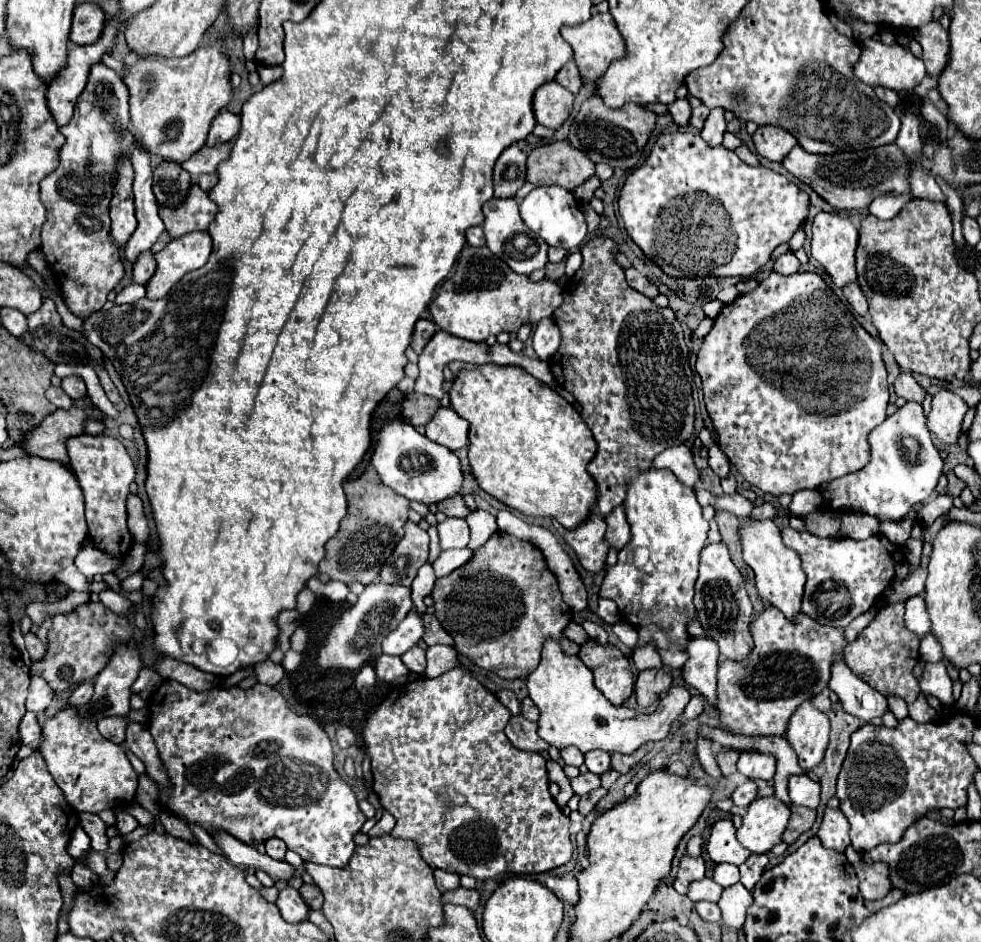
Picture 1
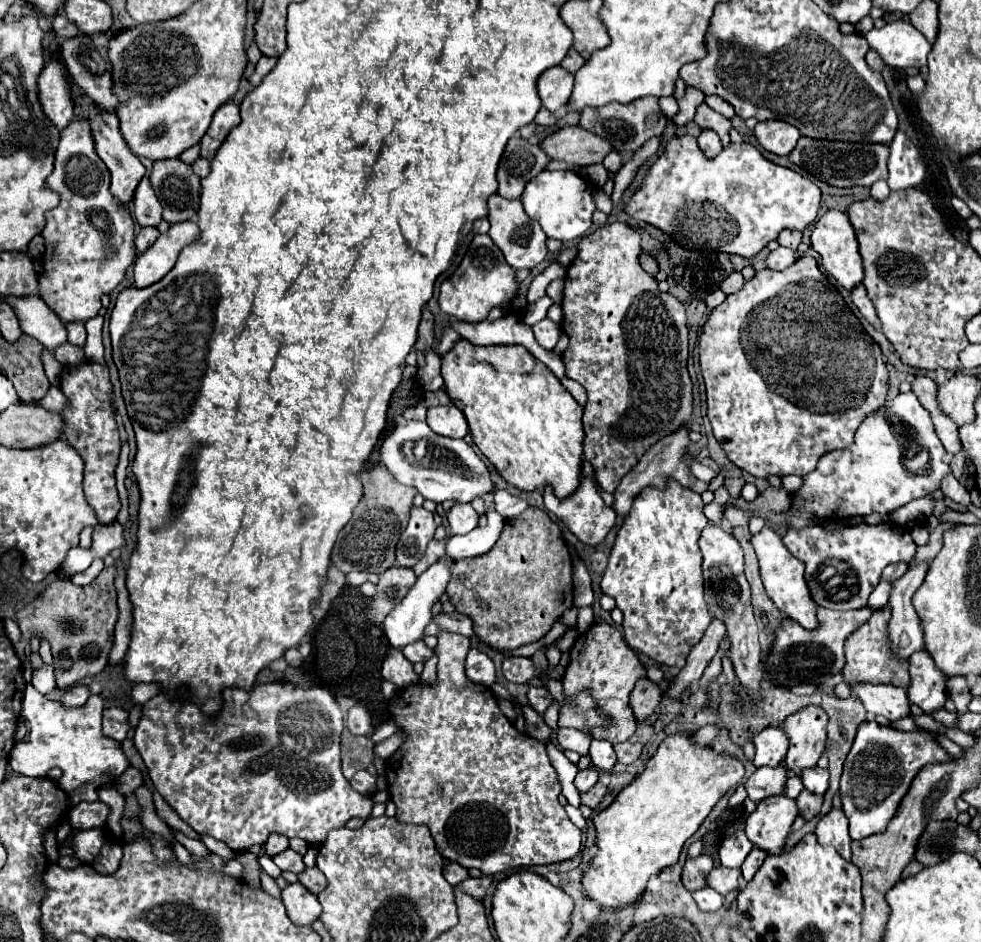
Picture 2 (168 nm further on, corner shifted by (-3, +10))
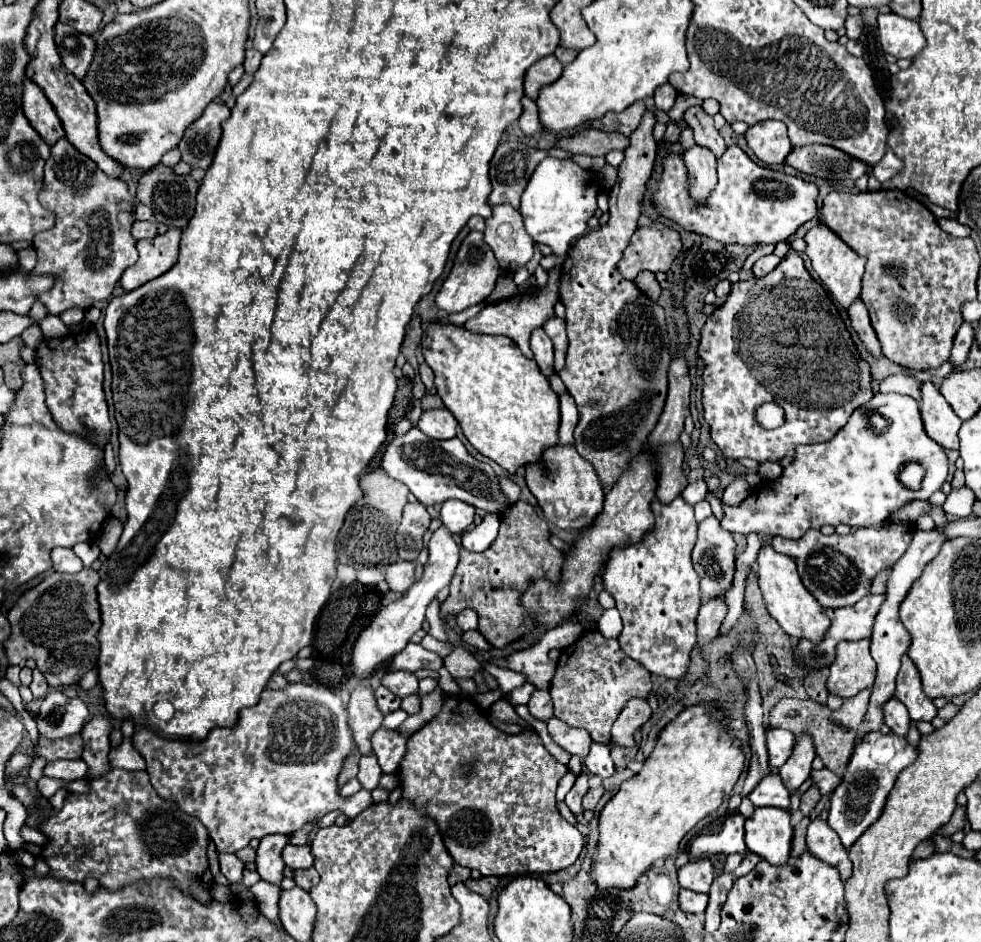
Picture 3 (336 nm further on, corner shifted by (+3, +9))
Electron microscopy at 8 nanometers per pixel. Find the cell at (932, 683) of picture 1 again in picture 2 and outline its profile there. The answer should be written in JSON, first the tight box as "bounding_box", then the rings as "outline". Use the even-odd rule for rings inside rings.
{"bounding_box":[907,651,947,715],"outline":[[[919,651],[909,657],[909,673],[911,673],[911,683],[907,687],[909,701],[921,707],[925,715],[933,715],[935,711],[943,709],[947,701],[945,695],[947,677],[941,671],[937,671],[927,651]]]}

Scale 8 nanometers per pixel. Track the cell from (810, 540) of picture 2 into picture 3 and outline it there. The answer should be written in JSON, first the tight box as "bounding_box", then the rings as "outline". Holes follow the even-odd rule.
{"bounding_box":[771,522,913,608],"outline":[[[885,522],[873,528],[859,528],[847,536],[825,536],[819,530],[809,530],[797,540],[785,540],[777,536],[771,544],[777,552],[795,560],[803,586],[817,598],[823,608],[843,608],[853,606],[869,594],[869,586],[875,574],[883,568],[891,568],[905,554],[913,532],[913,526]]]}

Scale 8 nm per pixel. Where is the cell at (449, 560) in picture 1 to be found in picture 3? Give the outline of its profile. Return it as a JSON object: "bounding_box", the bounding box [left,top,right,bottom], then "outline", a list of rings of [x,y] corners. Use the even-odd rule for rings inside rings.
{"bounding_box":[461,514,499,552],"outline":[[[485,514],[481,524],[473,526],[471,530],[461,534],[461,546],[465,550],[471,550],[471,552],[483,552],[497,538],[497,530],[499,530],[499,516],[497,514]]]}

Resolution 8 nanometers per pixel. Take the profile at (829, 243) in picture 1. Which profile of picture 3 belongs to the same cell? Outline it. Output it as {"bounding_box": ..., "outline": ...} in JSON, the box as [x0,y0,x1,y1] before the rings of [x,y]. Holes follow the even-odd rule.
{"bounding_box":[805,224,865,308],"outline":[[[817,224],[813,226],[807,234],[805,234],[805,254],[809,256],[813,270],[819,274],[819,278],[823,280],[823,284],[831,294],[833,300],[837,300],[843,308],[849,308],[849,304],[859,296],[861,292],[861,278],[863,278],[863,268],[865,268],[865,258],[859,256],[855,250],[851,250],[845,242],[841,242],[841,238],[831,232],[825,224]]]}

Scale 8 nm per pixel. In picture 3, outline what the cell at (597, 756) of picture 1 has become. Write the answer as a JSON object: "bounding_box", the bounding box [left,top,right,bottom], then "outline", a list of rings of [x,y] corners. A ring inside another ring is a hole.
{"bounding_box":[583,742,615,778],"outline":[[[593,742],[591,744],[591,750],[589,754],[585,756],[583,764],[587,766],[587,770],[595,776],[601,776],[601,778],[609,778],[615,774],[615,768],[613,768],[613,760],[609,756],[609,746],[607,744],[597,744]]]}

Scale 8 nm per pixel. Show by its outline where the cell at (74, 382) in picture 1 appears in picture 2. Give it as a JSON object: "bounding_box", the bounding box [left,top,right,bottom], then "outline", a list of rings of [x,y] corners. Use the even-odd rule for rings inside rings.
{"bounding_box":[55,343,85,363],"outline":[[[63,343],[55,349],[55,359],[59,363],[83,363],[85,359],[85,353],[83,353],[83,347],[75,347],[71,343]]]}

